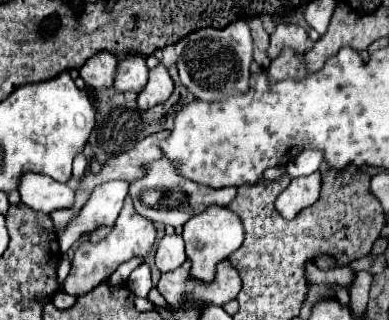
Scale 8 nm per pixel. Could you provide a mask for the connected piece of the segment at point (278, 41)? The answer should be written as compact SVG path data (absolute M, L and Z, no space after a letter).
M281 23L271 33L269 59L275 59L283 47L293 47L293 49L297 49L297 53L305 53L307 45L309 45L309 35L303 27L291 25L291 23Z

